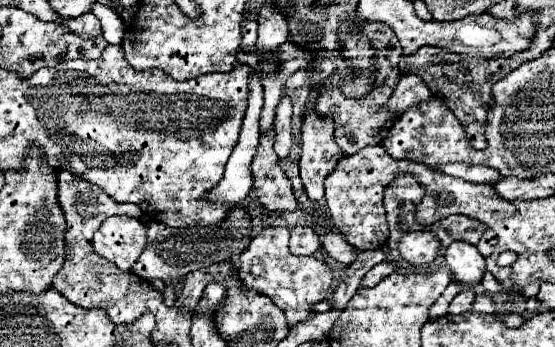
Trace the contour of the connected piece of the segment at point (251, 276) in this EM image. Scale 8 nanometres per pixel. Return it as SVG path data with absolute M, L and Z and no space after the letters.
M264 228L240 254L238 278L244 290L254 290L272 298L276 306L286 314L288 326L296 326L316 316L316 312L312 312L312 306L328 296L328 290L332 286L332 268L314 256L294 256L288 250L288 238L288 228Z

